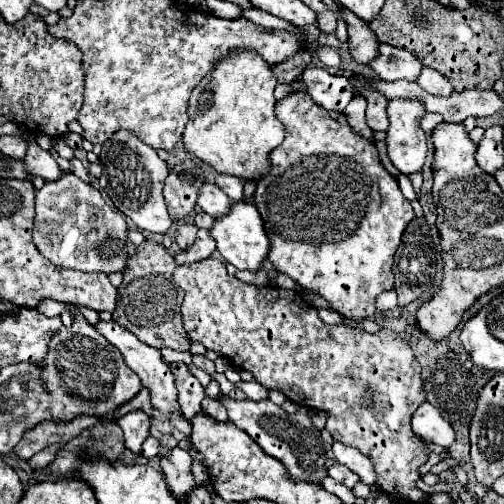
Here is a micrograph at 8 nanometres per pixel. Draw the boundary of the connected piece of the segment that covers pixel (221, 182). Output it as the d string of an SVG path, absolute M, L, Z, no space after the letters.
M217 174L215 184L217 184L233 202L243 202L243 200L245 200L245 194L243 194L243 180L239 180L237 176Z

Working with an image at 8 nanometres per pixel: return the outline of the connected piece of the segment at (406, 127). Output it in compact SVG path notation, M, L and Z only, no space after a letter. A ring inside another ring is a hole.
M395 98L387 106L387 114L391 120L391 144L387 144L389 158L395 164L397 170L403 174L421 172L425 156L427 156L427 134L421 128L421 118L425 116L423 100L407 100L407 98Z

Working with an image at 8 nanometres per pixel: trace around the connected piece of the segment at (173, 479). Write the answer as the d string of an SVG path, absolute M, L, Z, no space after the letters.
M179 446L169 450L161 458L161 468L163 468L165 480L169 484L169 490L179 500L183 500L185 494L197 486L197 482L191 474L191 462L193 462L193 458L189 456L189 452L181 450Z

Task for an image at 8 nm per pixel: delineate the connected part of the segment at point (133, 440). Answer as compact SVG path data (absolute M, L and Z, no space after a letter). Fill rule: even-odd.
M133 410L129 414L125 414L123 418L117 420L117 424L121 426L123 434L125 434L125 446L131 452L141 452L141 444L145 442L145 438L149 436L149 424L151 418L145 412Z

